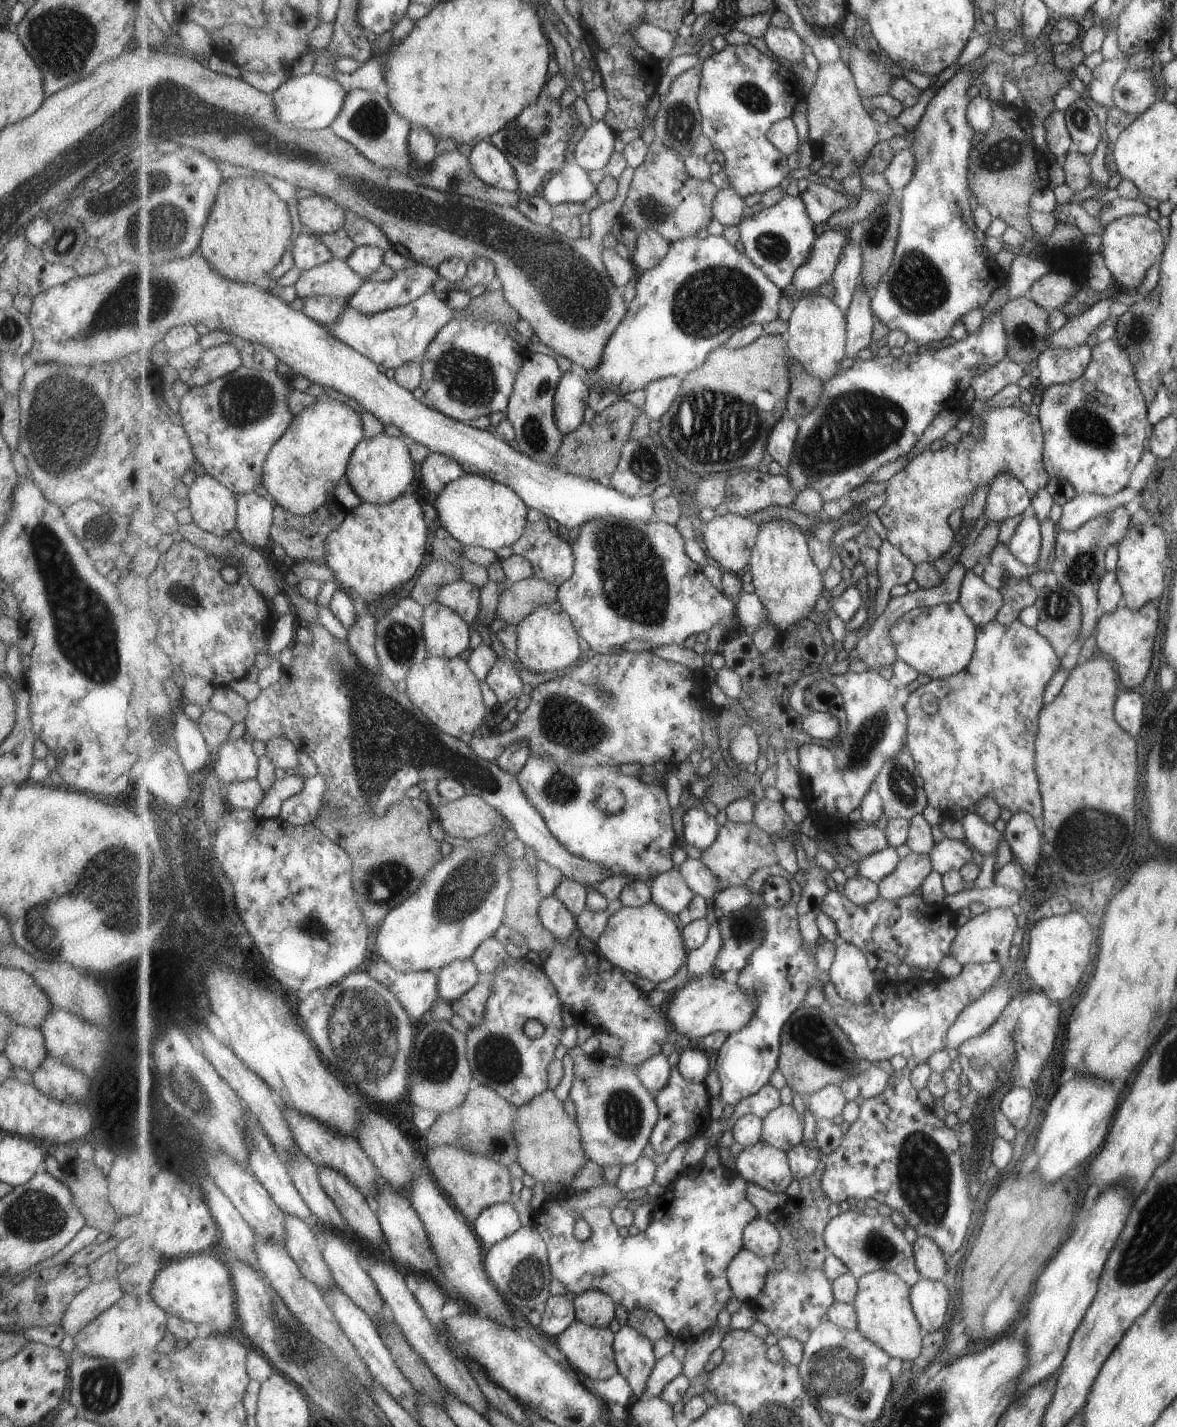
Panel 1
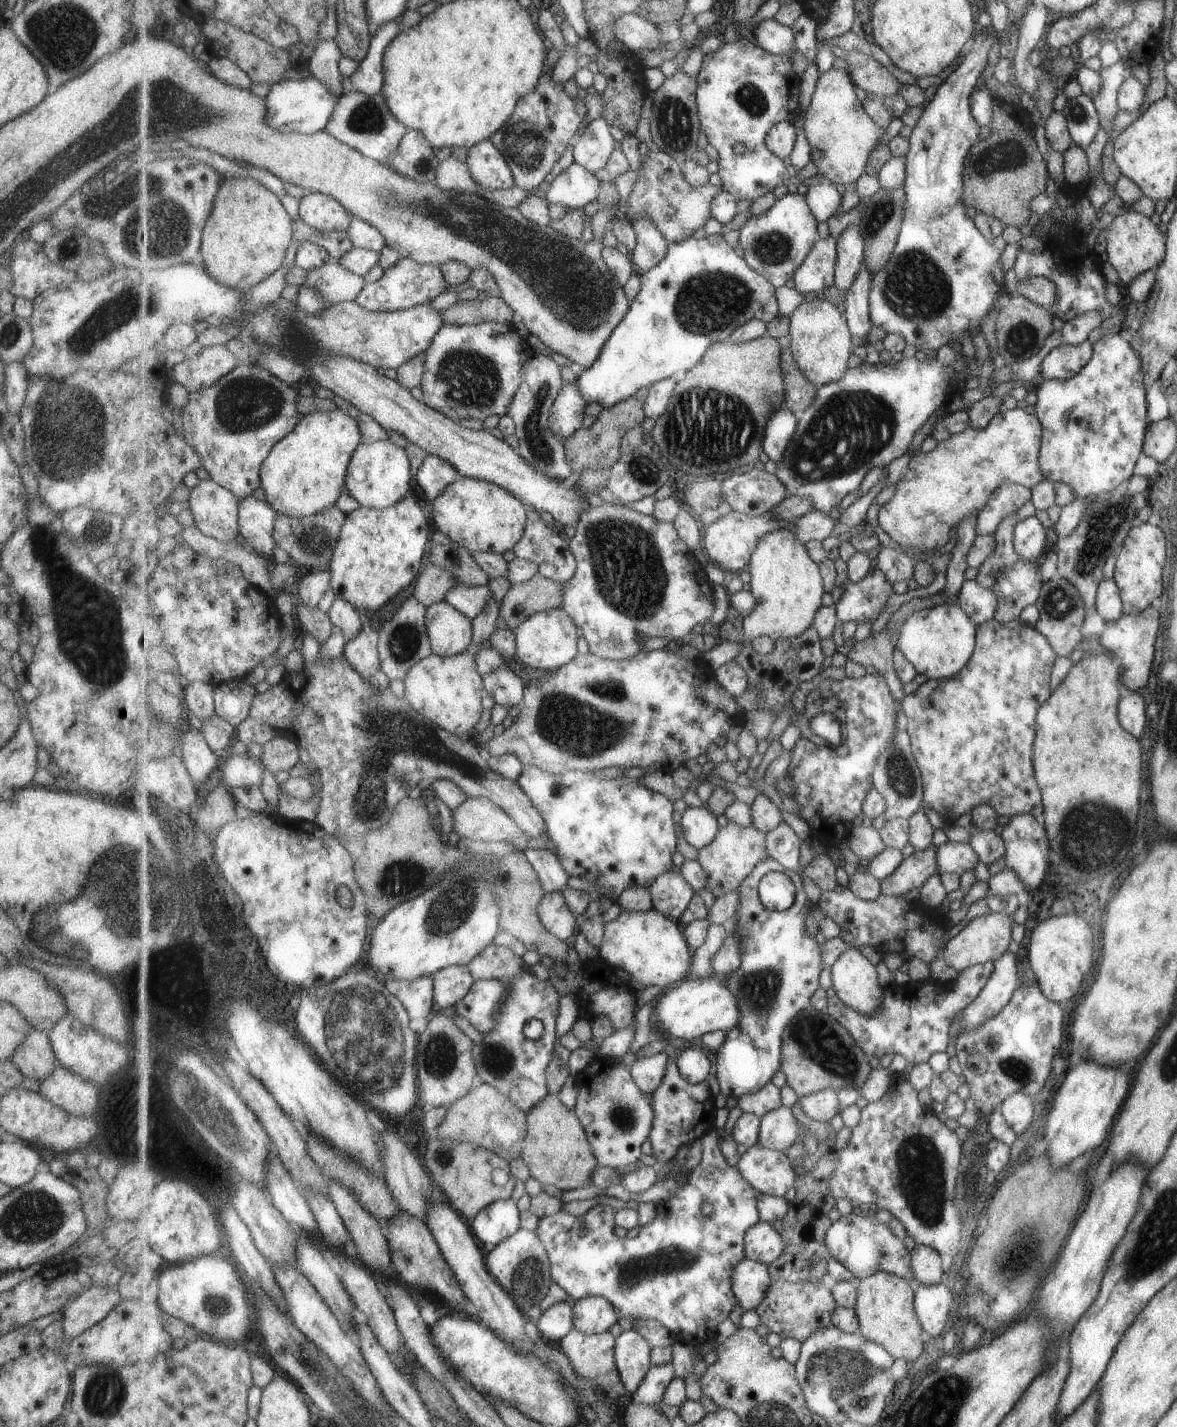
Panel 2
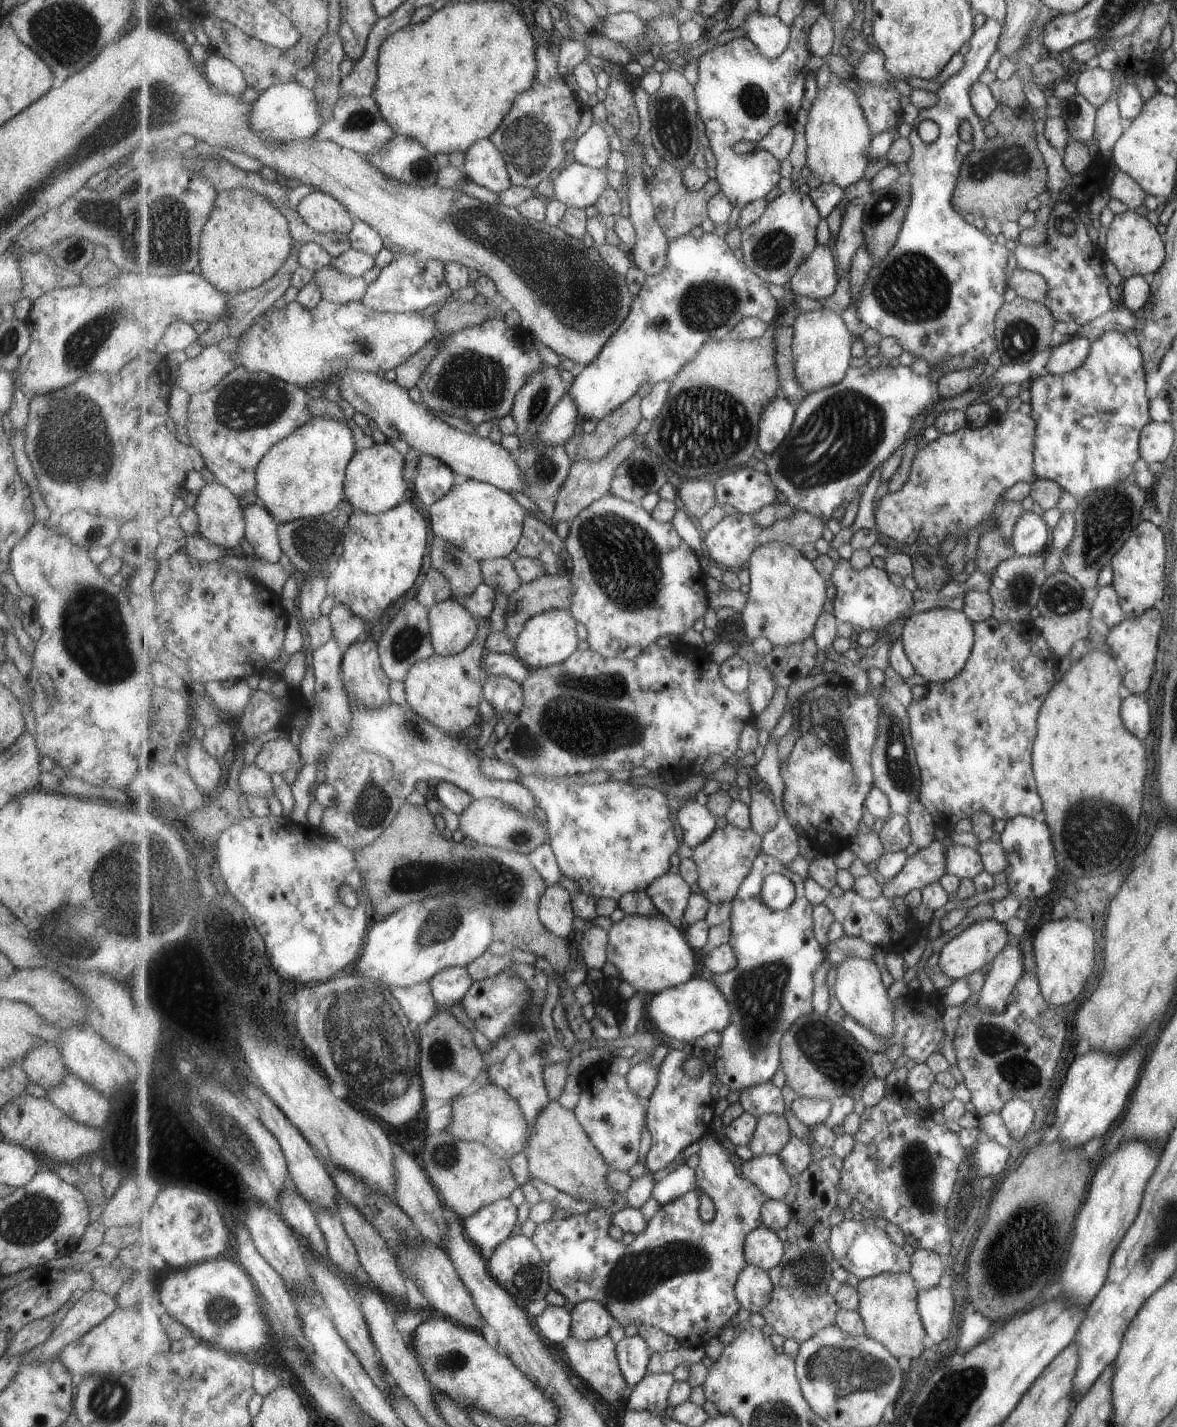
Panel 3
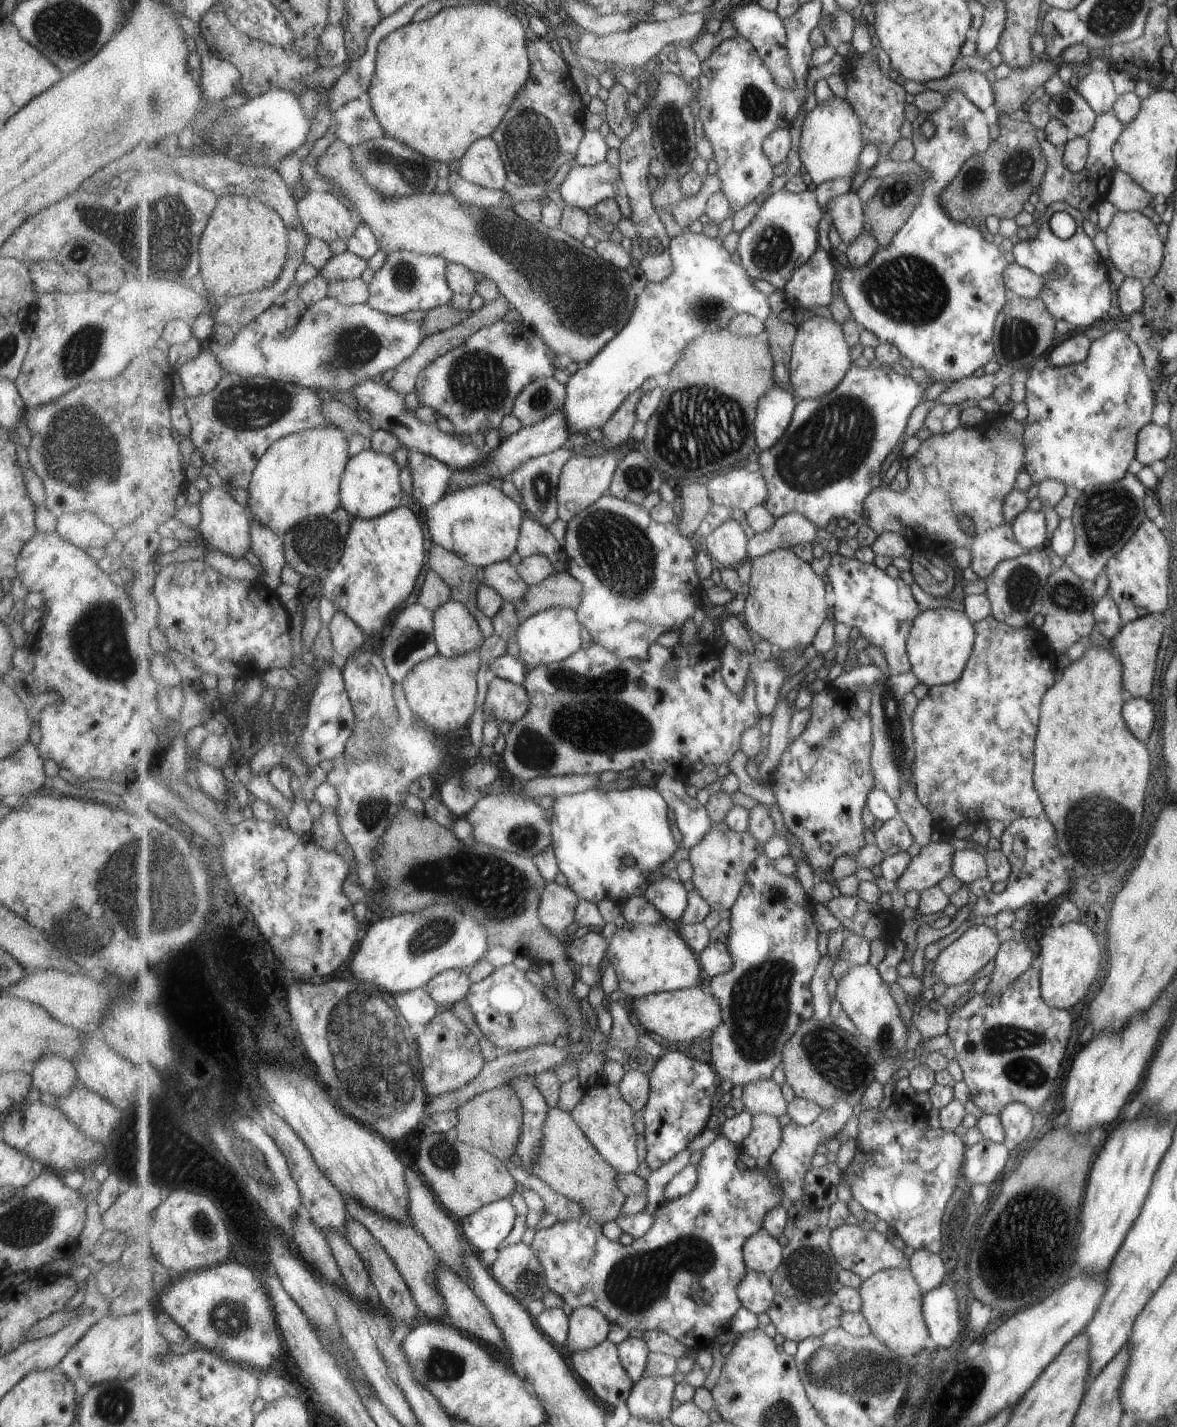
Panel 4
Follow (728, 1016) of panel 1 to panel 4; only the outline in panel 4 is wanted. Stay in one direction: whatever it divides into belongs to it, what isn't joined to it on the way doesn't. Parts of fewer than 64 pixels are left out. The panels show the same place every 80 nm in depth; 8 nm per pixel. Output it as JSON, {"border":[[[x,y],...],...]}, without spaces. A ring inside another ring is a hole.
{"border":[[[700,985],[690,989],[660,992],[634,1000],[634,1012],[645,1031],[658,1034],[667,1041],[686,1042],[709,1036],[723,1022],[722,1006],[711,992],[705,992]]]}

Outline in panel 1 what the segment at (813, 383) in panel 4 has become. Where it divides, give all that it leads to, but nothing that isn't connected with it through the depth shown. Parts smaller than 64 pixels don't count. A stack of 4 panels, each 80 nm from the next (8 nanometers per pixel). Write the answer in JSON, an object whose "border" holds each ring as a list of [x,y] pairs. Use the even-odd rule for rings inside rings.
{"border":[[[818,292],[804,293],[788,321],[788,333],[791,357],[803,364],[811,376],[827,382],[841,372],[841,362],[847,355],[847,318],[833,299]]]}

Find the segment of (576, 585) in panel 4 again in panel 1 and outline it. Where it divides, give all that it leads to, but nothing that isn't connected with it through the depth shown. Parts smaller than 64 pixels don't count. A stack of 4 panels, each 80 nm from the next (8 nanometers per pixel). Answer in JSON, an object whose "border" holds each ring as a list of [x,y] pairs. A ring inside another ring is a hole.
{"border":[[[535,576],[514,582],[501,594],[495,618],[501,619],[507,625],[518,626],[539,606],[558,600],[558,590],[557,586]]]}

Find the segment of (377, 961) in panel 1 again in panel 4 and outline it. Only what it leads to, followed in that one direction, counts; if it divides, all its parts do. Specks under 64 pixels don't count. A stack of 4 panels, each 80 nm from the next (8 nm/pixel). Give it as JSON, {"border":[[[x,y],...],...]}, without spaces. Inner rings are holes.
{"border":[[[426,986],[395,995],[399,1010],[411,1024],[428,1025],[439,1012],[439,1003],[431,996]]]}

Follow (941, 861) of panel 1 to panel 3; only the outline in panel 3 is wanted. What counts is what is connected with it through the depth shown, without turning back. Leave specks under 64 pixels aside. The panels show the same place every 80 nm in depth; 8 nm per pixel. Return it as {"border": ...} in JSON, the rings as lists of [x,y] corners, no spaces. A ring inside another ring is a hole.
{"border":[[[953,844],[946,848],[944,859],[946,860],[946,873],[960,879],[972,879],[984,870],[982,857],[971,847]]]}

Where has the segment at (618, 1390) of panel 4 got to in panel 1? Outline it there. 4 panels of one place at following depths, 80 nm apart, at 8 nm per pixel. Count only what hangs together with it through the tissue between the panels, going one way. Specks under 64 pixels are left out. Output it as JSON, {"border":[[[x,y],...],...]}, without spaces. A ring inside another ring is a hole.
{"border":[[[575,1320],[558,1337],[559,1350],[578,1371],[591,1379],[608,1380],[620,1374],[614,1350],[615,1338],[611,1328],[589,1326]]]}

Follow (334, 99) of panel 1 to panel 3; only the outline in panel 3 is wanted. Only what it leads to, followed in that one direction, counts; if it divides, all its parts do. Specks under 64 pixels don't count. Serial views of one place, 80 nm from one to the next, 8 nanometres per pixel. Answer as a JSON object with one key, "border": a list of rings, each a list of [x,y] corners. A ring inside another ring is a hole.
{"border":[[[299,82],[275,84],[275,87],[264,91],[253,104],[251,124],[253,130],[261,131],[265,140],[281,140],[281,143],[289,143],[289,140],[307,139],[317,135],[323,126],[323,116],[319,110],[321,104],[317,100],[315,87],[307,88]]]}

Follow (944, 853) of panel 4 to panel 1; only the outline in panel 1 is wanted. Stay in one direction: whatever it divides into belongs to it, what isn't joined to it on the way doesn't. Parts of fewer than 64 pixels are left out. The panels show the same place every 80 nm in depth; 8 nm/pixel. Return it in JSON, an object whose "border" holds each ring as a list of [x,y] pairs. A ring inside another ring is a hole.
{"border":[[[911,852],[899,862],[892,874],[878,884],[880,897],[895,902],[913,895],[915,890],[923,887],[931,872],[934,872],[931,858]]]}

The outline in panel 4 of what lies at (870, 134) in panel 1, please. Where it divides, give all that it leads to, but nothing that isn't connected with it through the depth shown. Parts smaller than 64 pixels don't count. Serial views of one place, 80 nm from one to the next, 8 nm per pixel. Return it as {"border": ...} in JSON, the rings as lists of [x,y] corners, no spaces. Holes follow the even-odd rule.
{"border":[[[834,96],[825,103],[818,102],[815,110],[809,111],[805,116],[799,143],[799,158],[816,186],[837,177],[850,177],[858,173],[865,166],[859,160],[864,146],[860,118],[847,98]]]}

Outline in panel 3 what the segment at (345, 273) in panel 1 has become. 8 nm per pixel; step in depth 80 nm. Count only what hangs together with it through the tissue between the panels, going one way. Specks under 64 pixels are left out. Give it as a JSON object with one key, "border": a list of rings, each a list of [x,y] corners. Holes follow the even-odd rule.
{"border":[[[331,267],[322,268],[316,272],[313,281],[317,281],[322,288],[322,298],[334,303],[359,302],[368,290],[368,283],[362,277],[354,277]]]}

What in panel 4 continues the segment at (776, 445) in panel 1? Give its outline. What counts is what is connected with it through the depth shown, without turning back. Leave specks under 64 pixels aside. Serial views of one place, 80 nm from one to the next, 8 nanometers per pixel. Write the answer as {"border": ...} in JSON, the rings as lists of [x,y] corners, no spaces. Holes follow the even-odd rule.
{"border":[[[778,385],[771,387],[761,398],[758,404],[759,416],[755,424],[757,446],[761,451],[773,447],[786,434],[798,403],[799,400],[792,392]]]}

